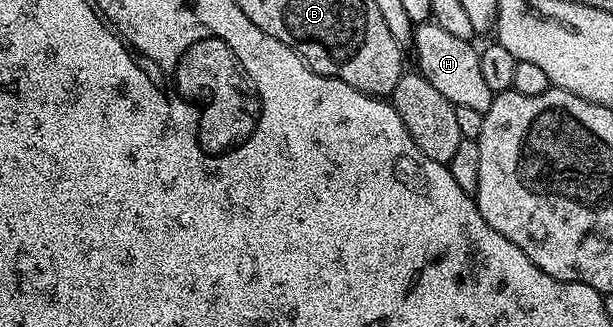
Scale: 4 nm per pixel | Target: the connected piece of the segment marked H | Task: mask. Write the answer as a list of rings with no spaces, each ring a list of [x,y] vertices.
[[[433,22],[417,25],[414,29],[412,41],[412,53],[418,59],[417,71],[422,73],[444,98],[448,98],[453,104],[468,106],[471,110],[480,110],[483,114],[492,106],[495,93],[488,90],[480,71],[479,49],[464,38],[456,38],[453,34],[447,34],[440,30],[440,26]]]

